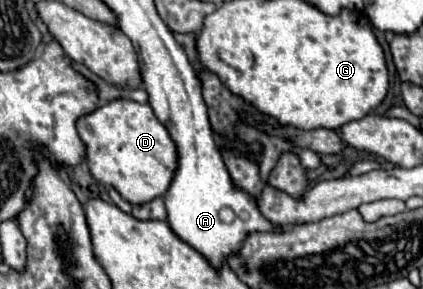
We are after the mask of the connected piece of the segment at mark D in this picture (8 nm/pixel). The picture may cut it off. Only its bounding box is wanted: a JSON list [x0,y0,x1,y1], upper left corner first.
[77,98,177,204]

